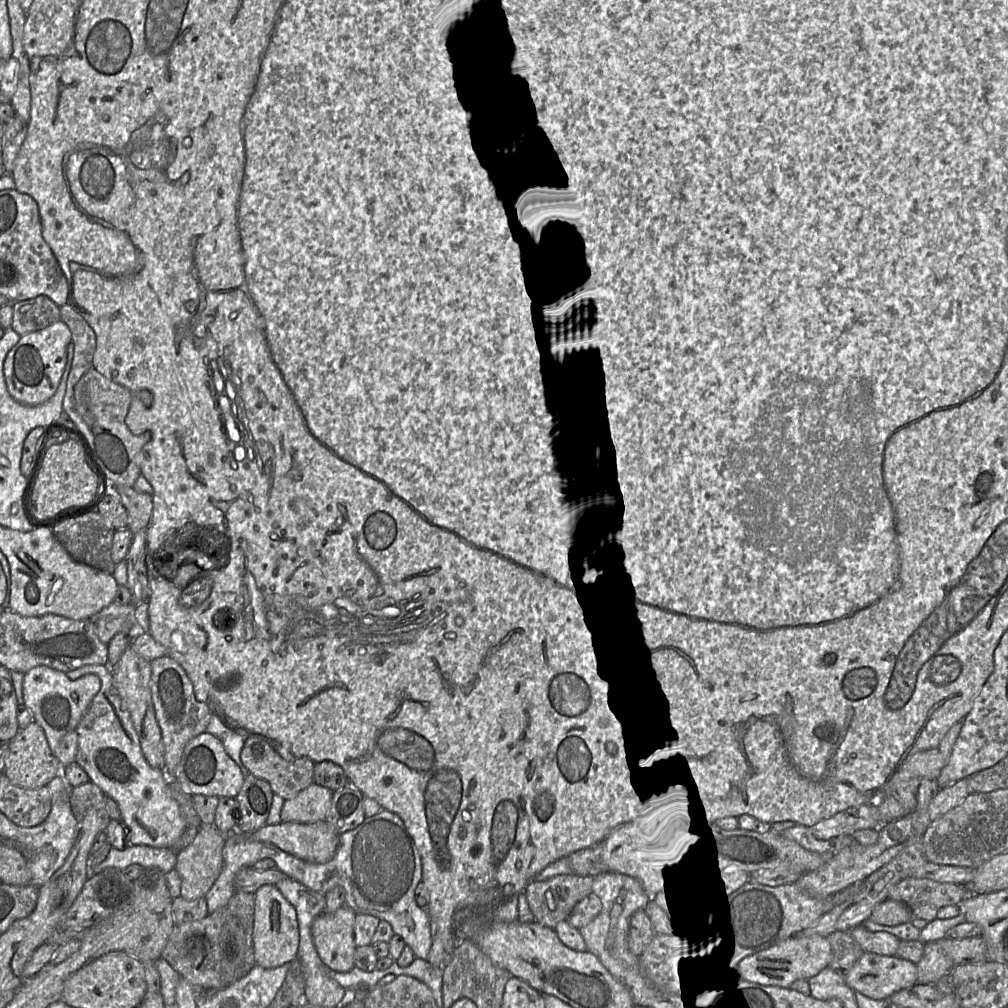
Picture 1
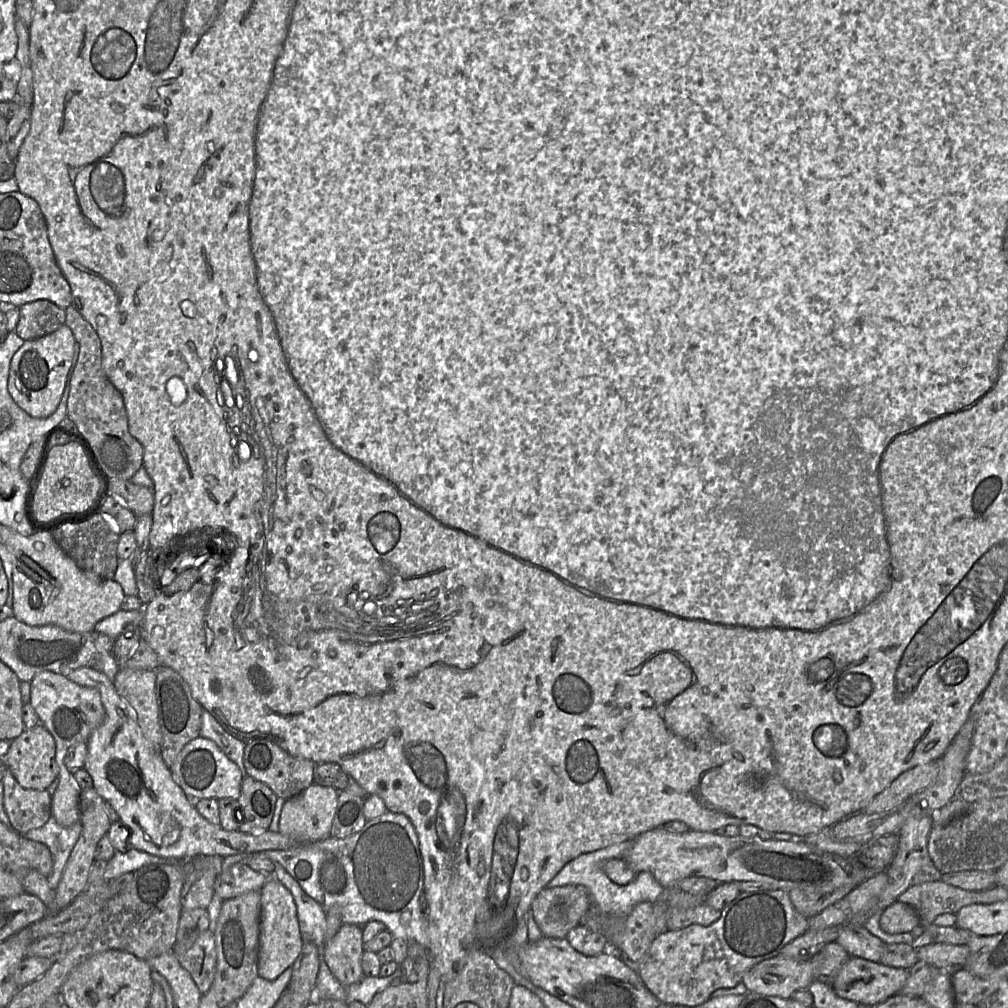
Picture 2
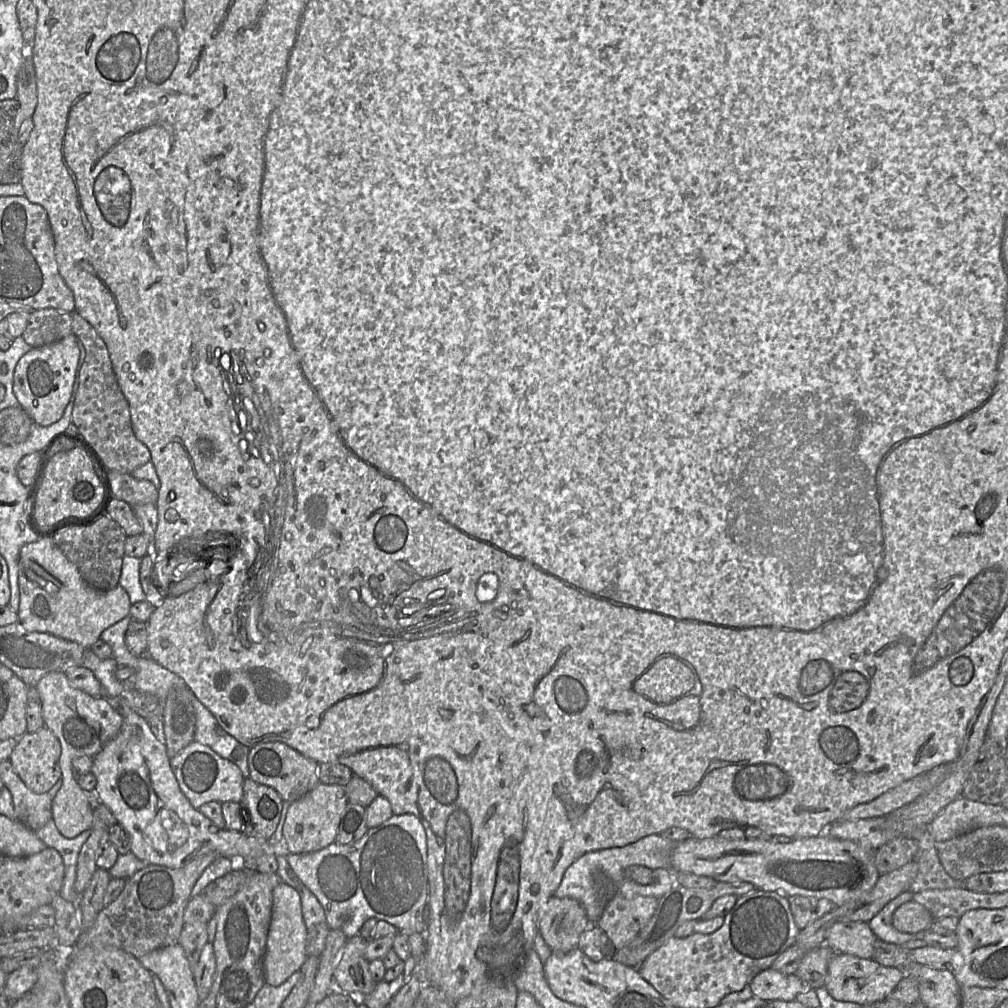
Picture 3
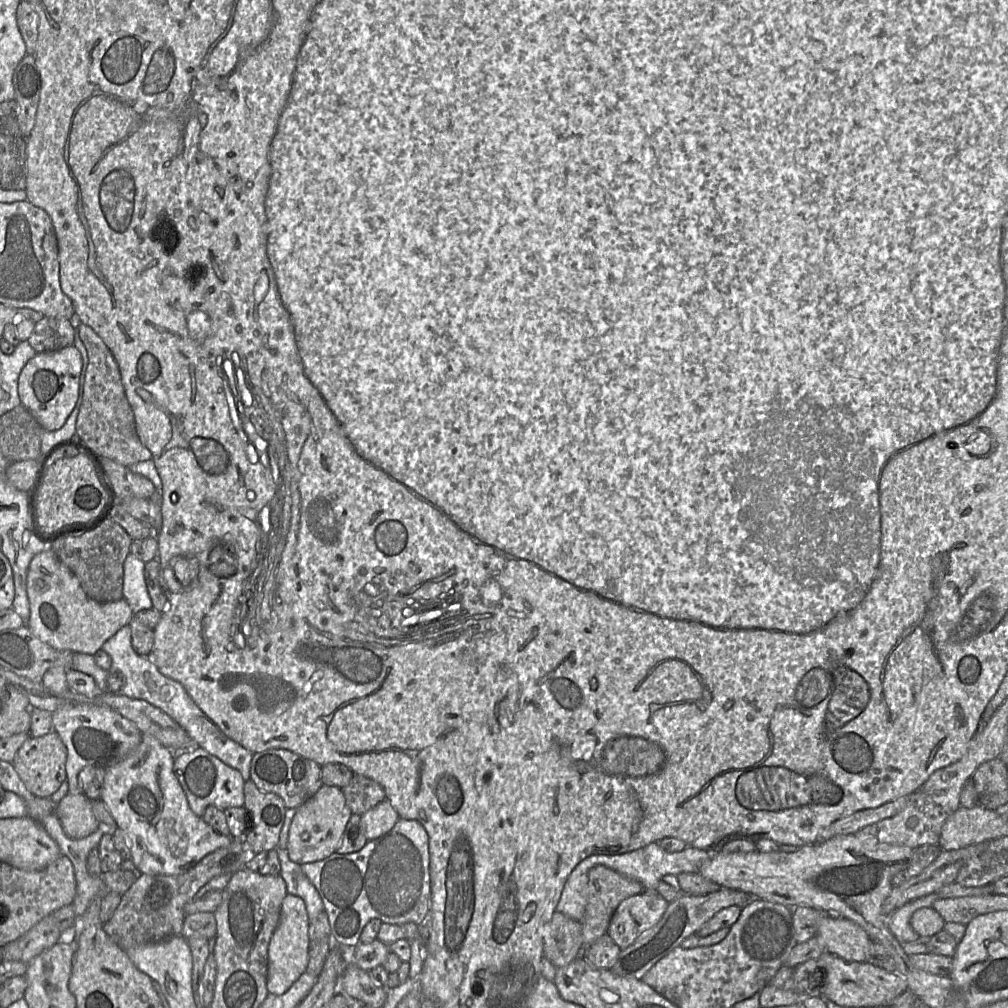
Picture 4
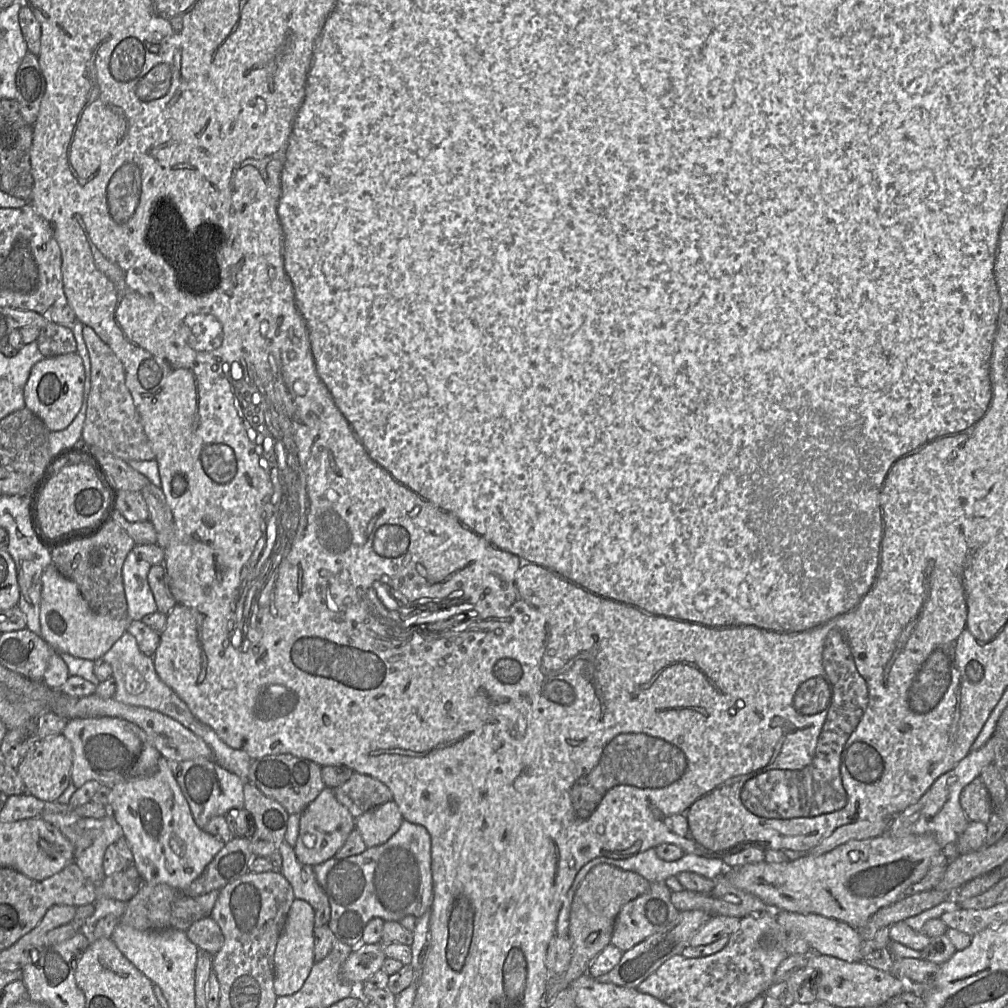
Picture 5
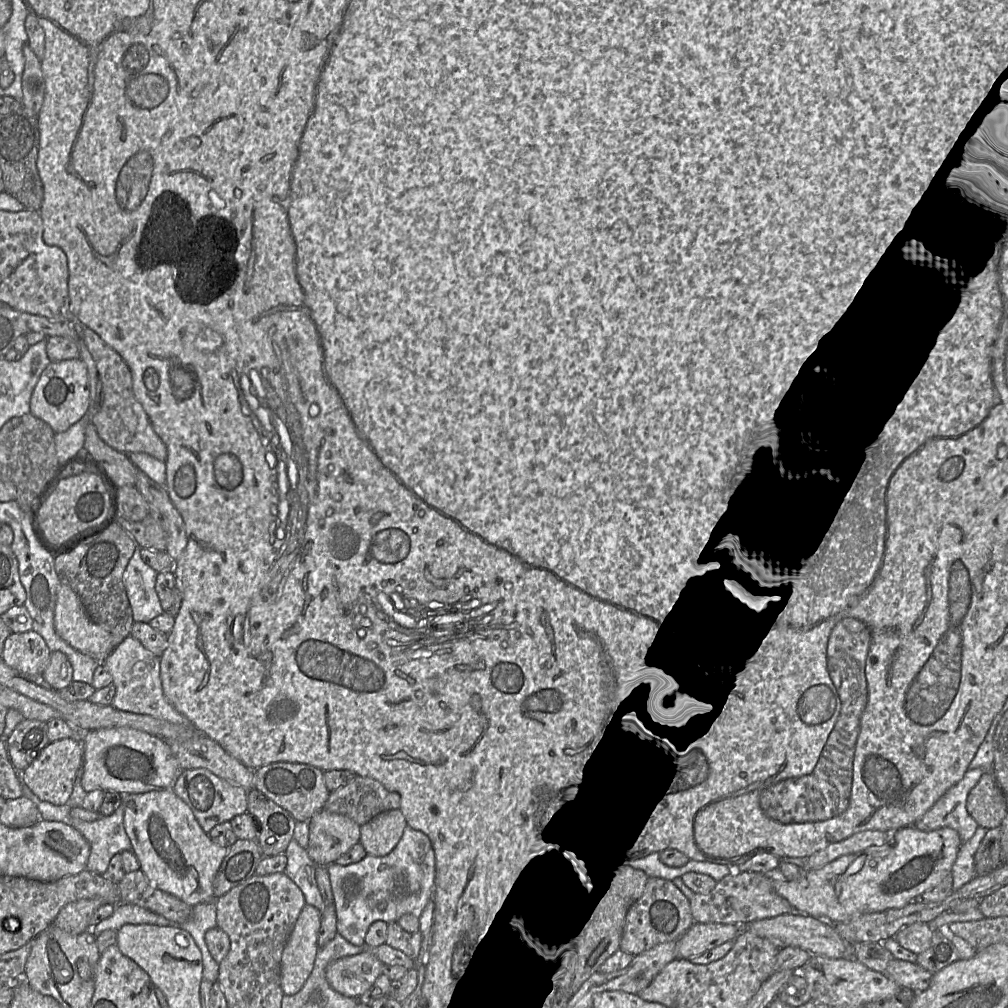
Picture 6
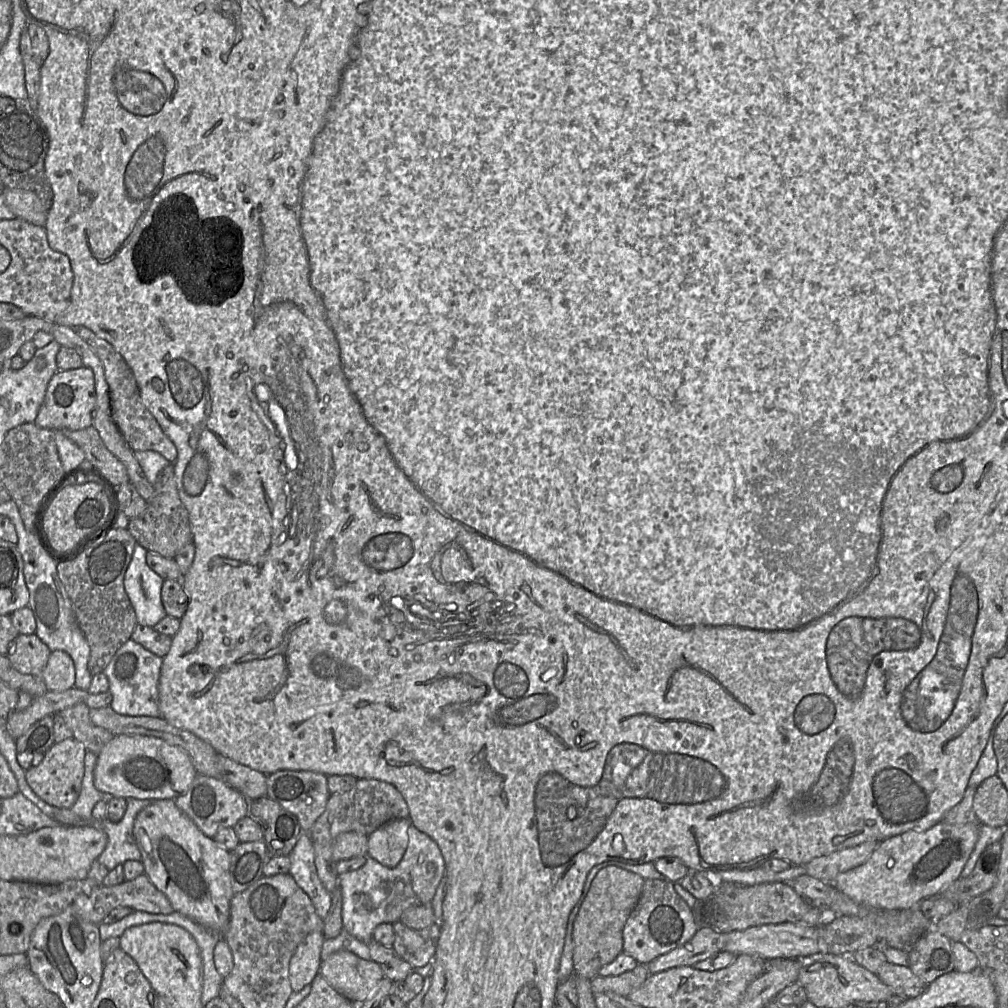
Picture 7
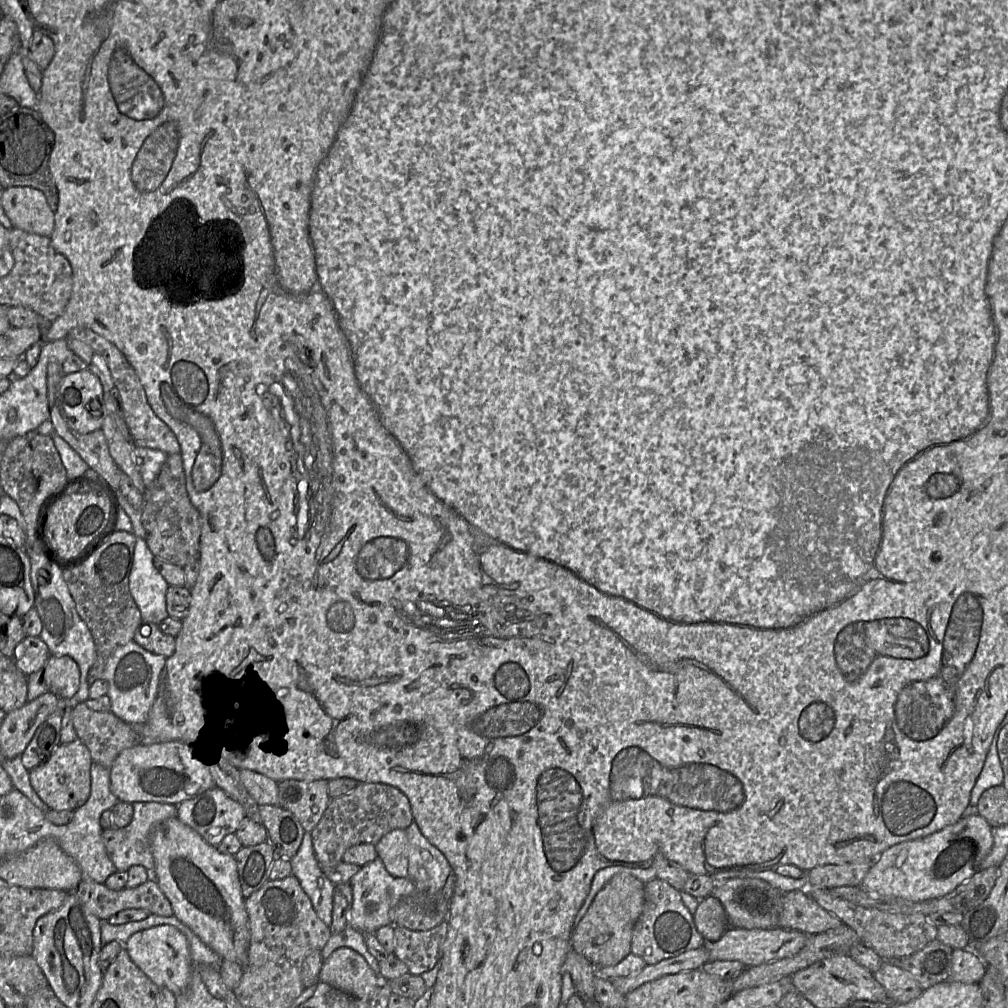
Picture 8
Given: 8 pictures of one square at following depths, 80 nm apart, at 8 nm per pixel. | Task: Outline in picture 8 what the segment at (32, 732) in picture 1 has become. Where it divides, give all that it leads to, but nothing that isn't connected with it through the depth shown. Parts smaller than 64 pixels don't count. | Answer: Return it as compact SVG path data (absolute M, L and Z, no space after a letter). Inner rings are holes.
M77 738L70 743L60 744L44 763L30 770L30 782L51 809L74 811L84 805L90 796L92 763L88 747Z

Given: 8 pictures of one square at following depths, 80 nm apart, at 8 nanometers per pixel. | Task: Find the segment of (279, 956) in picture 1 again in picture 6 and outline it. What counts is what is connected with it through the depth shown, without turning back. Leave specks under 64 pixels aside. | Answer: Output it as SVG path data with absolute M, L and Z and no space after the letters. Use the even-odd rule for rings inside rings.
M306 904L284 947L281 958L281 988L287 996L297 994L312 973L319 951L321 917L317 908Z

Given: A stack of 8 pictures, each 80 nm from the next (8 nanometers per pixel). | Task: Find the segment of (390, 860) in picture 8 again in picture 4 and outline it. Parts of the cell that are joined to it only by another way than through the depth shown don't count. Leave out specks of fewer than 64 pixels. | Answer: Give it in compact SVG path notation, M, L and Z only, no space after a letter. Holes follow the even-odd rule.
M385 799L361 815L361 826L367 841L387 834L396 824L399 815Z

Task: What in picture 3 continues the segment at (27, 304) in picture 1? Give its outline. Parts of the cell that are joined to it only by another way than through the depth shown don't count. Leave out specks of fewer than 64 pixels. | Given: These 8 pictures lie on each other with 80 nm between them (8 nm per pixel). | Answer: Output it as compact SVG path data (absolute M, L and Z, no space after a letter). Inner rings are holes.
M44 308L29 312L22 337L32 348L38 348L58 342L71 333L72 314Z

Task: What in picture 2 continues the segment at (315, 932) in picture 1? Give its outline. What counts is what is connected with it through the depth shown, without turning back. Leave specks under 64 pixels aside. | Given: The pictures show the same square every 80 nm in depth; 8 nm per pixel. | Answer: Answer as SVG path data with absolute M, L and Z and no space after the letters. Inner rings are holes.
M342 924L322 948L324 961L344 987L358 983L365 977L361 965L364 944L362 926Z

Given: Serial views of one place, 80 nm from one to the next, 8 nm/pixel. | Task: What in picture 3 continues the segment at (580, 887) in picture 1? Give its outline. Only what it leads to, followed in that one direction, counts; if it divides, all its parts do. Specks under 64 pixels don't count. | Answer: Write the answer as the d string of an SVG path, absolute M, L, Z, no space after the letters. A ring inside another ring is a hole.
M552 896L539 910L538 930L552 952L577 948L580 935L591 925L584 907L575 899Z

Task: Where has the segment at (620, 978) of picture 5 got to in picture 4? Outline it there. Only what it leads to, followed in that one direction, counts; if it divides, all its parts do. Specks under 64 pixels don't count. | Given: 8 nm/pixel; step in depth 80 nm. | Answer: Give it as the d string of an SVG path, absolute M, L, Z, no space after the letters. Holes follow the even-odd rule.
M721 887L719 890L705 895L683 893L668 904L660 921L640 935L627 948L620 950L617 960L610 970L617 976L640 980L659 960L675 948L682 947L683 941L700 930L720 909L732 905L745 906L751 896L744 891L727 887Z

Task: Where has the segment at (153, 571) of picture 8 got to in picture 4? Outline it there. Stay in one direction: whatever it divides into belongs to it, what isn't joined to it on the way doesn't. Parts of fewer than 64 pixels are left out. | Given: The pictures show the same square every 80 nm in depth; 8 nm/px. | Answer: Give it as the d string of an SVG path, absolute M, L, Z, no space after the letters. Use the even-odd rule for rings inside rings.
M131 552L123 566L123 595L133 613L152 608L152 601L144 578L145 562Z

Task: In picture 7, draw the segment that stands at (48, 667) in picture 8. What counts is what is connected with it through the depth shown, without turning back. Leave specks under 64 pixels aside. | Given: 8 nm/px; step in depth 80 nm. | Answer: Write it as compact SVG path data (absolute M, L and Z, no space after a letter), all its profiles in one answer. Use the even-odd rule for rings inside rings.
M53 651L40 676L48 691L64 692L75 685L74 662L66 652Z

